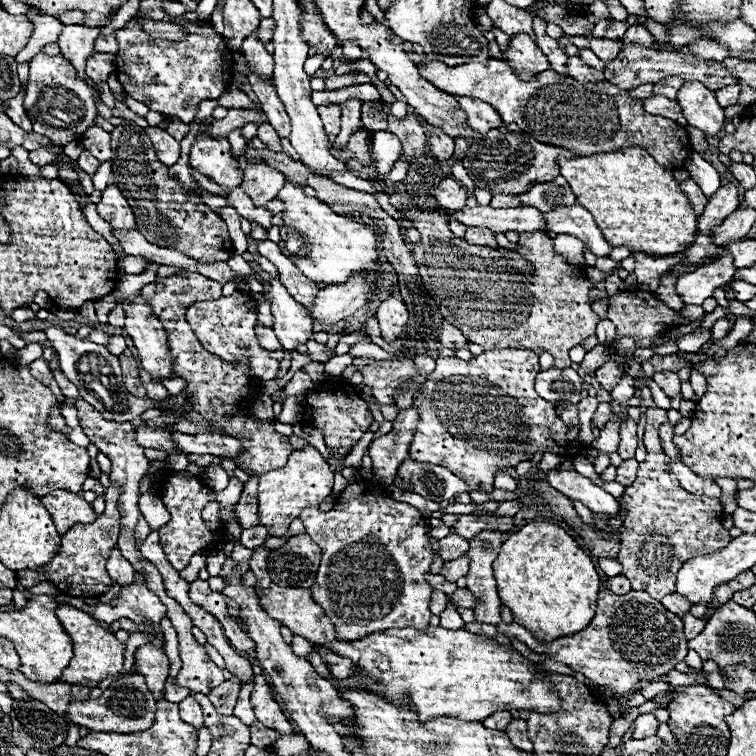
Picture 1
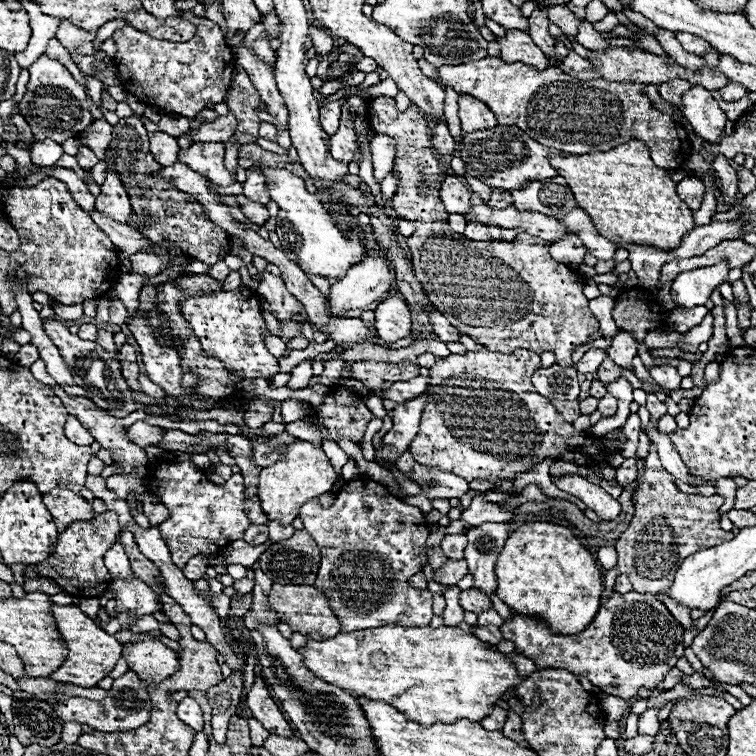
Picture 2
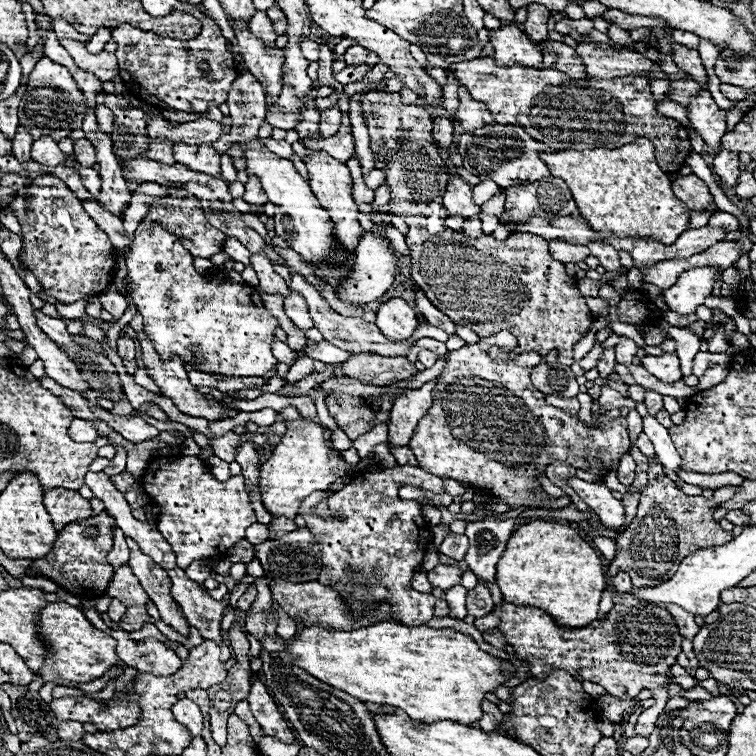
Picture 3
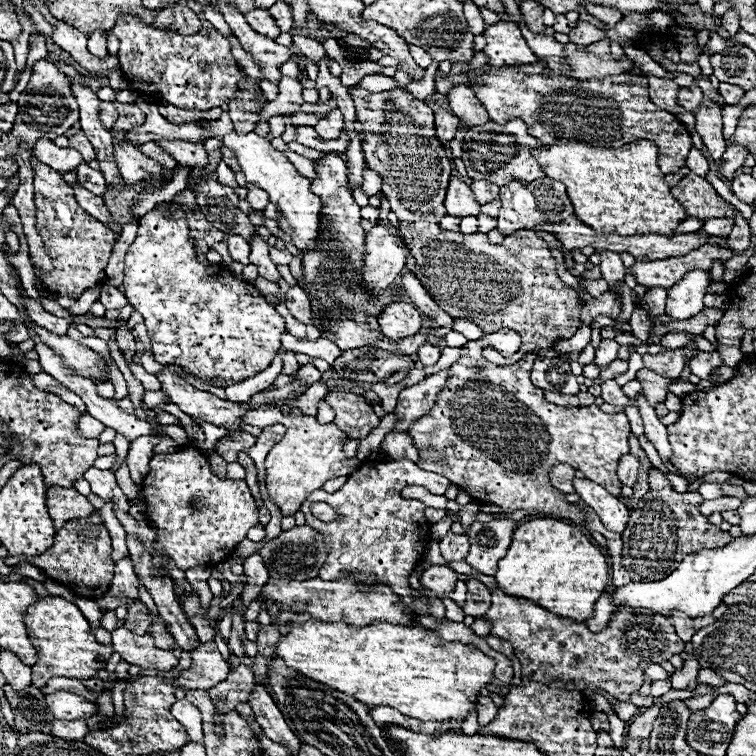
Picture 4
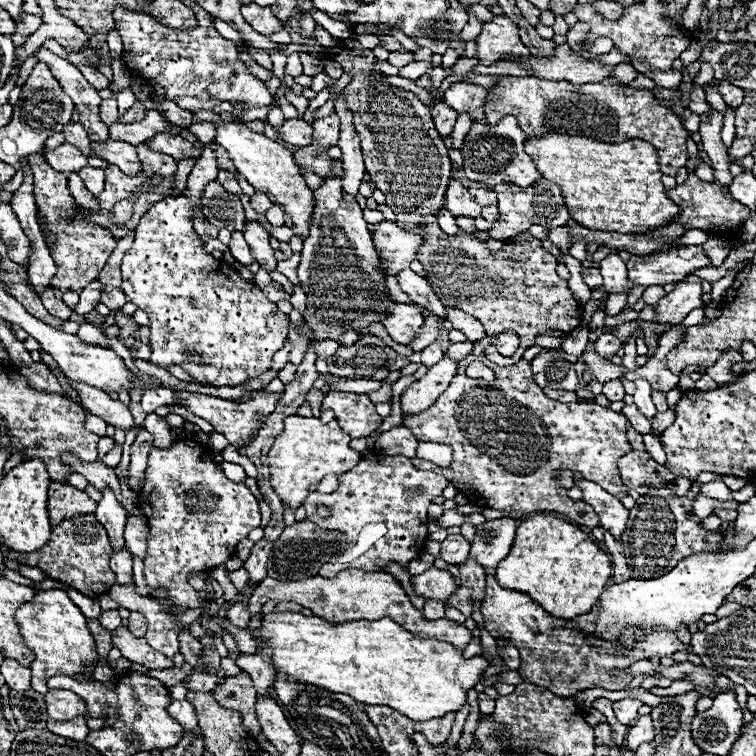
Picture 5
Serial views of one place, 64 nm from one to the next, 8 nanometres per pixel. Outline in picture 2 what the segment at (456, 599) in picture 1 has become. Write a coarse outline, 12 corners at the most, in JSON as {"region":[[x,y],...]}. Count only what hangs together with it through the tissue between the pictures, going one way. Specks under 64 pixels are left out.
{"region":[[462,590],[460,606],[474,614],[488,610],[486,594]]}

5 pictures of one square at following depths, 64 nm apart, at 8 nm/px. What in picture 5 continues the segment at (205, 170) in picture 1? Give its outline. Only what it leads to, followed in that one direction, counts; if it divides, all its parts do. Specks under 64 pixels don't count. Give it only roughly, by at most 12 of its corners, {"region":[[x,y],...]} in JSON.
{"region":[[160,134],[148,148],[176,158],[200,158],[200,150],[182,136]]}

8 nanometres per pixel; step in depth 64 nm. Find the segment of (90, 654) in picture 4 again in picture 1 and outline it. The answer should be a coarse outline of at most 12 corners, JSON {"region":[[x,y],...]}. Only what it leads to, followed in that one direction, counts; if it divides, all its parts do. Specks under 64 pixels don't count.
{"region":[[74,606],[56,616],[74,642],[62,680],[96,688],[122,672],[126,644]]}

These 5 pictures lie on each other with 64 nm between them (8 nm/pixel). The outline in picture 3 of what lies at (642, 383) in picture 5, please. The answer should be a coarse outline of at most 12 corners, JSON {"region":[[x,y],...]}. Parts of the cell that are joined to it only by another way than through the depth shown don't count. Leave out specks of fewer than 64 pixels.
{"region":[[650,414],[644,434],[652,440],[660,464],[672,472],[680,468],[668,430]]}

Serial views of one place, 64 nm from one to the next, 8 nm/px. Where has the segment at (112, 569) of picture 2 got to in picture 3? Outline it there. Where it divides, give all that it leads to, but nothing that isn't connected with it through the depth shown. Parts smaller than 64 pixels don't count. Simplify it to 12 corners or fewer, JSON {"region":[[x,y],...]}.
{"region":[[114,528],[114,546],[108,564],[118,570],[128,564],[128,546],[120,528]]}

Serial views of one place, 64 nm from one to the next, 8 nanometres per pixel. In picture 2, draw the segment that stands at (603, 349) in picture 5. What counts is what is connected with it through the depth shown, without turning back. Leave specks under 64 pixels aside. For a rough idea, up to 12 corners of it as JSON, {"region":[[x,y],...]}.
{"region":[[612,358],[600,364],[596,374],[604,386],[622,376],[622,368]]}

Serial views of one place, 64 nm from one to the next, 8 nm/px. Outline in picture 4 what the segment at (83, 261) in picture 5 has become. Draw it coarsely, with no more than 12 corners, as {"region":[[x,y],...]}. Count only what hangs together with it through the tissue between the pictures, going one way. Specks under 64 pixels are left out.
{"region":[[34,160],[46,292],[80,298],[102,284],[112,232],[62,176]]}

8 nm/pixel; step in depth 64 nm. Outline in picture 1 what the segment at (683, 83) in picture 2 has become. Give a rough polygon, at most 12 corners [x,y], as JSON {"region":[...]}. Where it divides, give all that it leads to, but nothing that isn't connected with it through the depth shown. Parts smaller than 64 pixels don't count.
{"region":[[676,76],[654,82],[654,94],[674,100],[684,80]]}

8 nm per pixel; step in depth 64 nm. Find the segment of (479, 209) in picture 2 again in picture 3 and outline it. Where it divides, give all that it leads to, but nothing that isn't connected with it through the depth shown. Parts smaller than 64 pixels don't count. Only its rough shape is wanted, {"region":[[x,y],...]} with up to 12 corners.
{"region":[[528,218],[514,232],[588,244],[596,232],[576,218]]}

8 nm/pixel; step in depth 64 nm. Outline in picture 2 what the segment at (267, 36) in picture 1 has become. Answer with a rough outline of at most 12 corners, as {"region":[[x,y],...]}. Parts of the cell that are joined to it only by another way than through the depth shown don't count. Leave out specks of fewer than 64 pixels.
{"region":[[272,12],[262,18],[268,38],[276,38],[280,34],[280,20]]}

